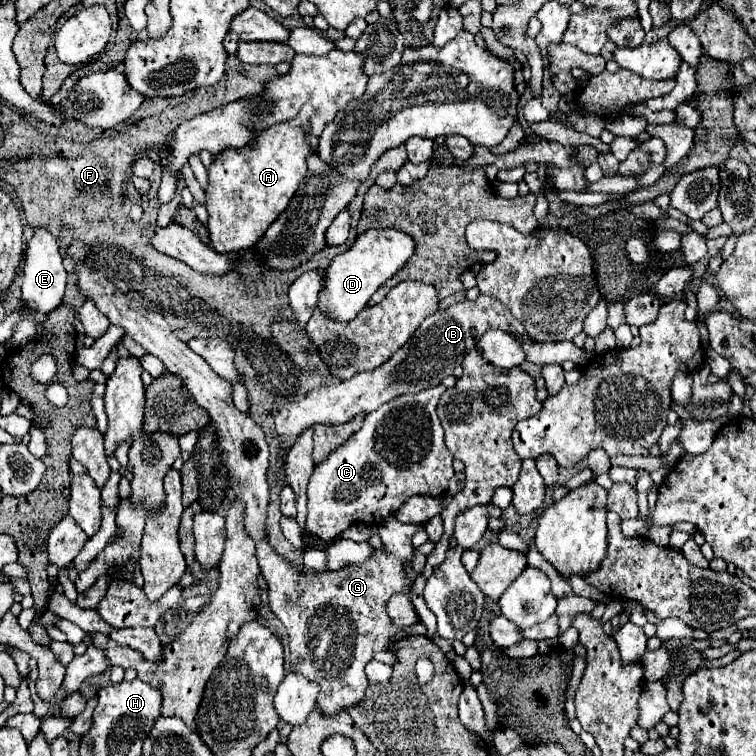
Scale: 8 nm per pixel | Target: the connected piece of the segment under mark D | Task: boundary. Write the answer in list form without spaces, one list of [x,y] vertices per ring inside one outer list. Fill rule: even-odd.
[[[368,229],[366,233],[358,235],[354,245],[332,259],[326,271],[326,285],[320,293],[318,305],[320,309],[338,321],[354,319],[368,299],[384,285],[396,271],[400,271],[408,259],[414,255],[416,243],[410,235],[396,229]]]

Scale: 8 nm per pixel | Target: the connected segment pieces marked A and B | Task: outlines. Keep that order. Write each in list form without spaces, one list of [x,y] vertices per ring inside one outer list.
[[[296,117],[292,121],[266,127],[258,137],[254,147],[246,145],[242,149],[228,147],[208,167],[208,187],[206,187],[206,211],[208,211],[208,231],[210,245],[218,253],[242,253],[250,251],[264,231],[278,219],[278,215],[288,207],[296,189],[306,175],[306,159],[314,153],[310,145],[310,135],[296,137],[310,117]]]
[[[480,295],[478,301],[466,299],[462,303],[454,303],[448,309],[436,311],[418,327],[418,331],[414,331],[410,341],[404,347],[400,347],[384,365],[372,371],[358,373],[350,381],[322,385],[310,391],[302,401],[286,405],[276,415],[276,431],[280,435],[284,451],[292,447],[292,443],[302,431],[314,427],[316,423],[340,425],[350,421],[356,413],[370,413],[398,395],[420,393],[428,387],[442,383],[442,379],[452,375],[454,367],[464,361],[464,355],[476,345],[476,339],[480,339],[480,335],[484,335],[490,329],[502,329],[512,335],[526,333],[524,325],[520,325],[502,303],[488,295]]]

